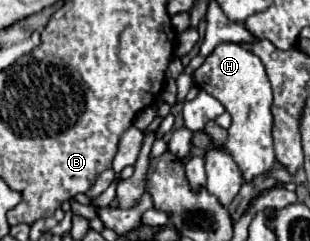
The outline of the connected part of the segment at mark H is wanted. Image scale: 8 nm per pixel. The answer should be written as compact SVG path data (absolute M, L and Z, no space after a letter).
M222 43L218 45L204 61L200 69L194 71L196 85L210 95L214 95L226 111L232 115L232 125L228 129L226 151L236 161L244 183L254 181L260 175L266 175L274 167L274 149L272 149L272 115L270 115L270 99L272 87L262 67L262 61L250 51L242 49L238 43Z

